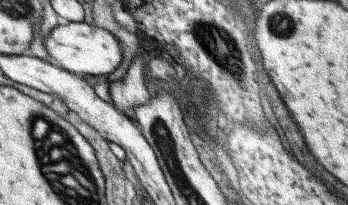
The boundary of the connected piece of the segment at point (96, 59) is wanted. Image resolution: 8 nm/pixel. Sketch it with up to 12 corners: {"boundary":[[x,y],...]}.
{"boundary":[[63,22],[45,39],[51,63],[90,76],[121,63],[109,31]]}

